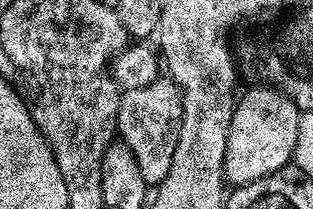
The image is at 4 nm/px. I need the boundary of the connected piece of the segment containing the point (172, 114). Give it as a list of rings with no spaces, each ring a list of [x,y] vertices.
[[[159,79],[151,87],[135,87],[122,92],[117,112],[117,133],[131,151],[131,155],[135,157],[135,163],[139,165],[139,175],[143,175],[146,186],[156,187],[163,179],[167,179],[167,171],[171,171],[171,155],[175,155],[175,143],[179,143],[182,115],[181,91],[171,80]]]

